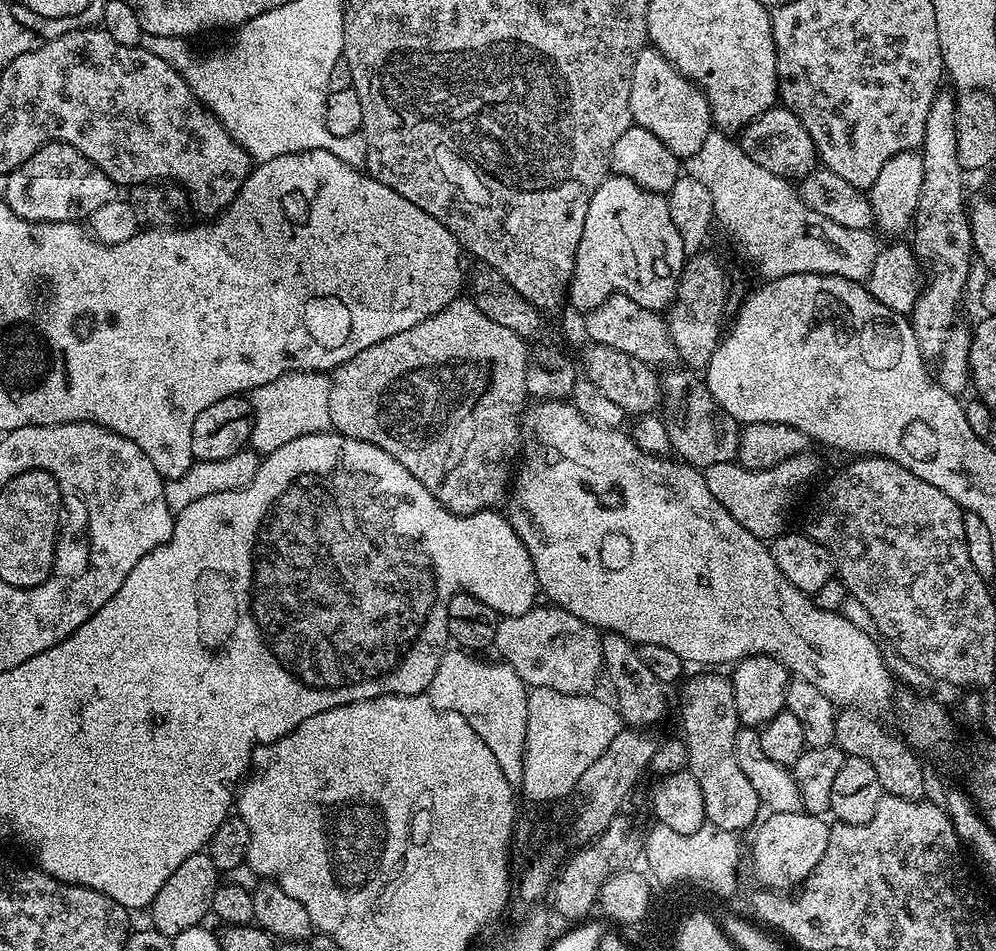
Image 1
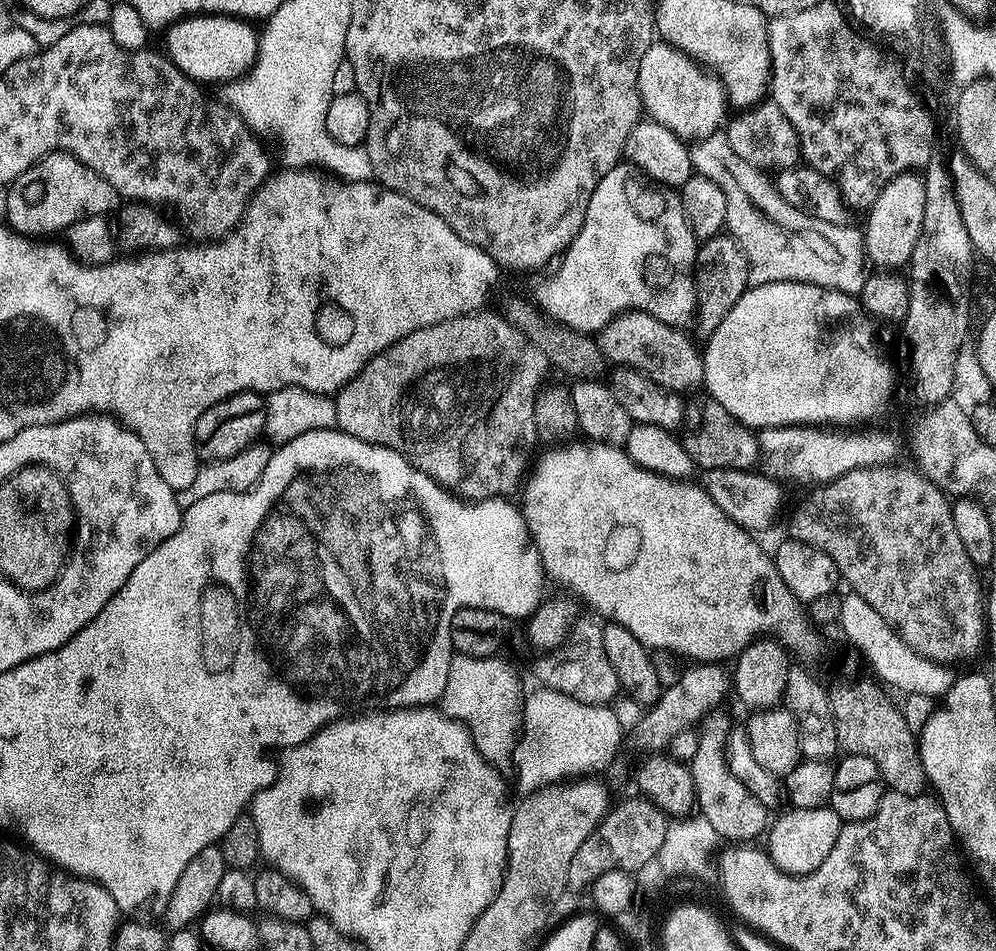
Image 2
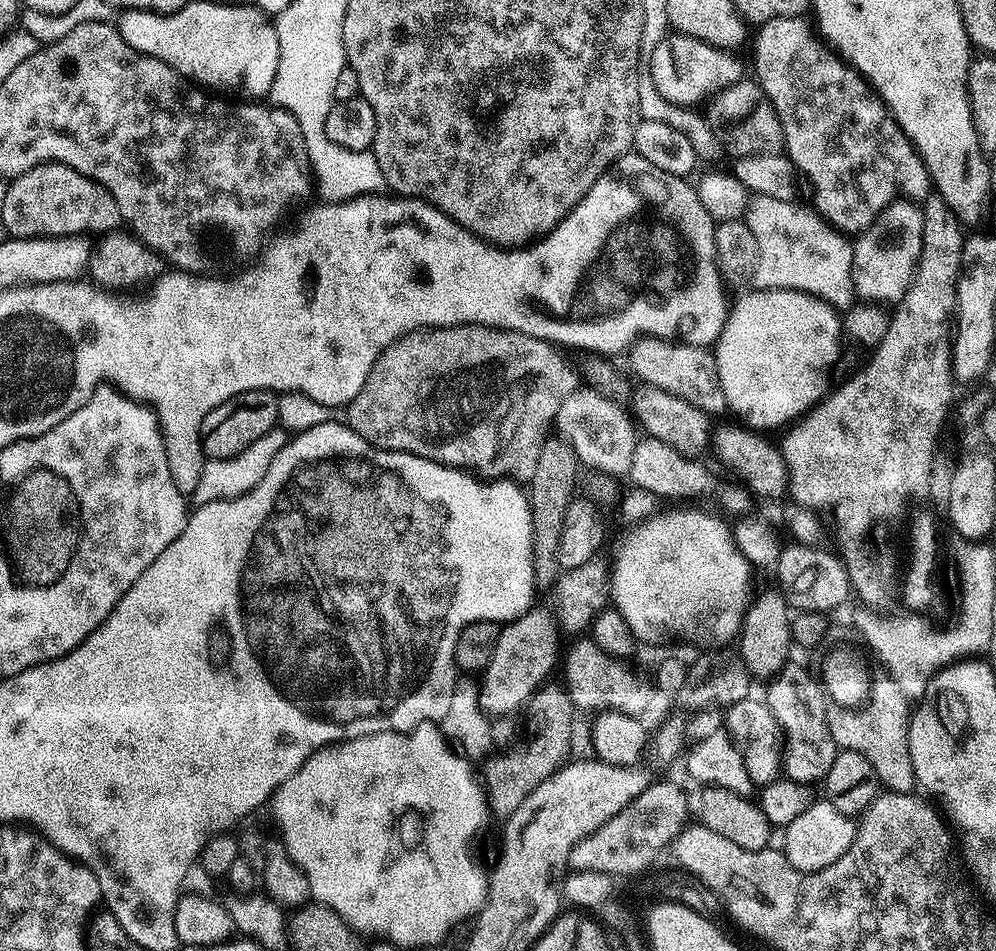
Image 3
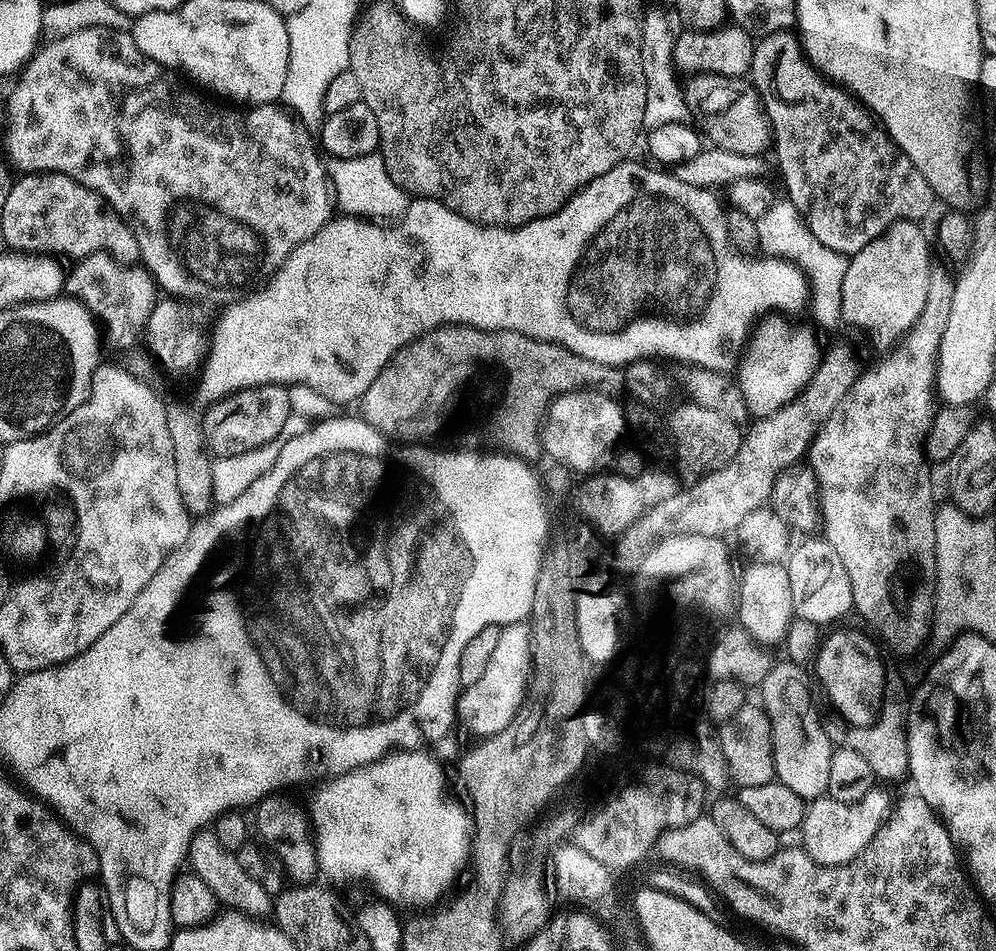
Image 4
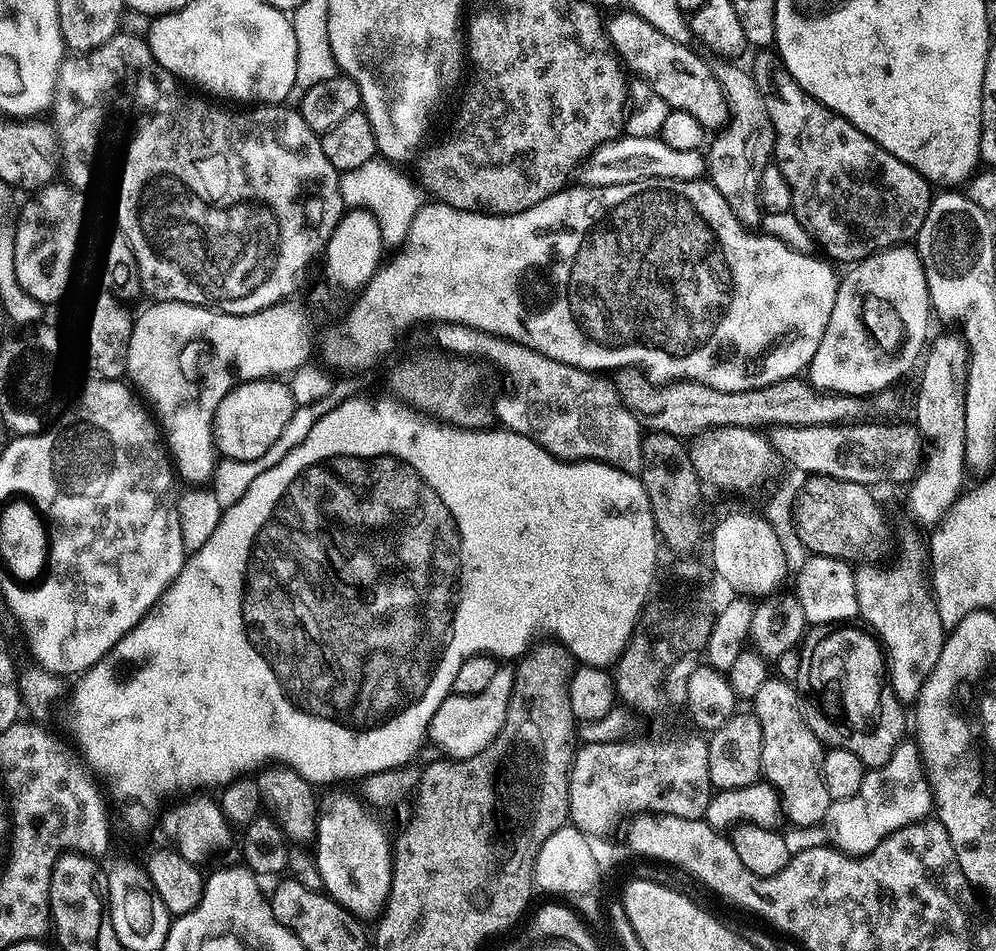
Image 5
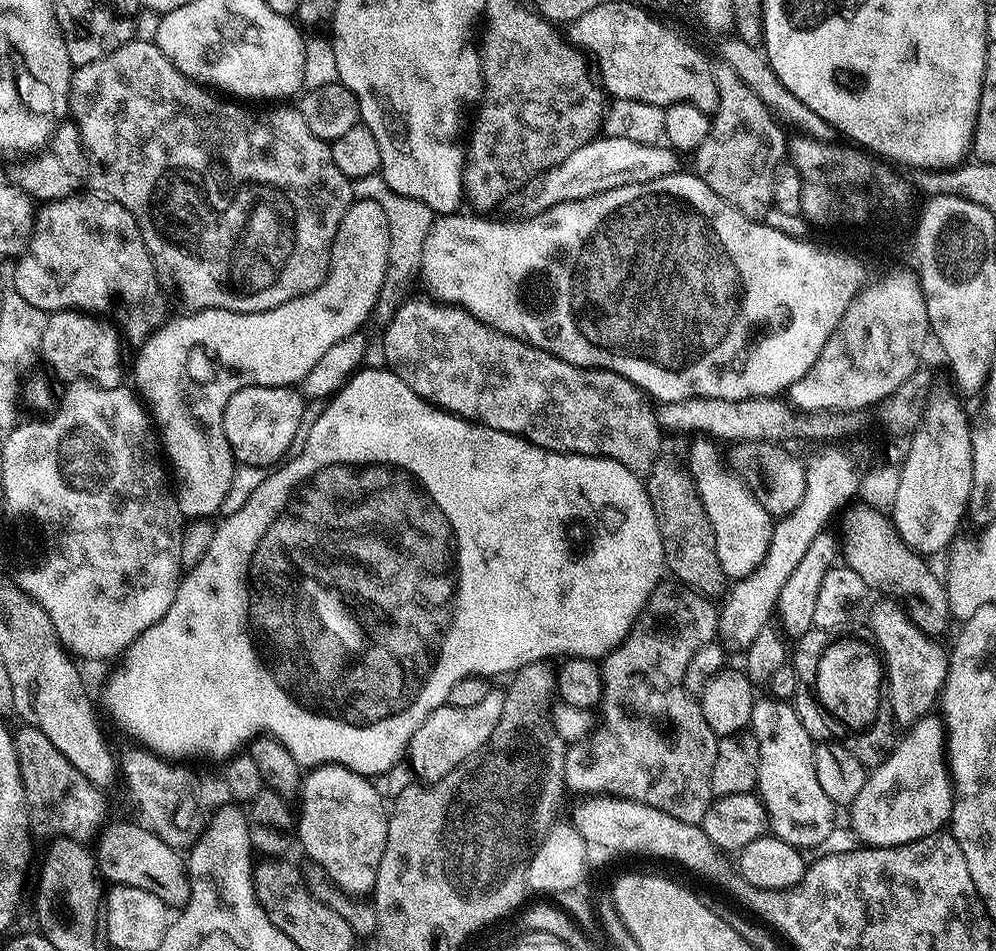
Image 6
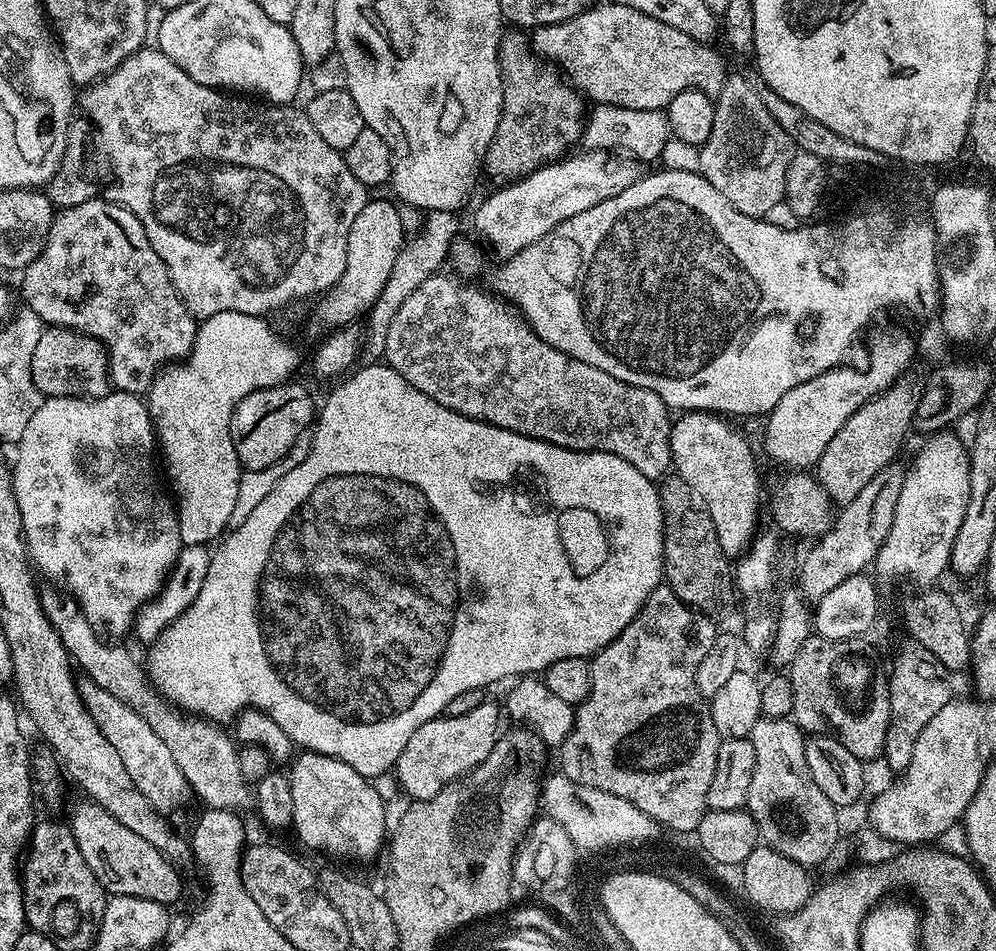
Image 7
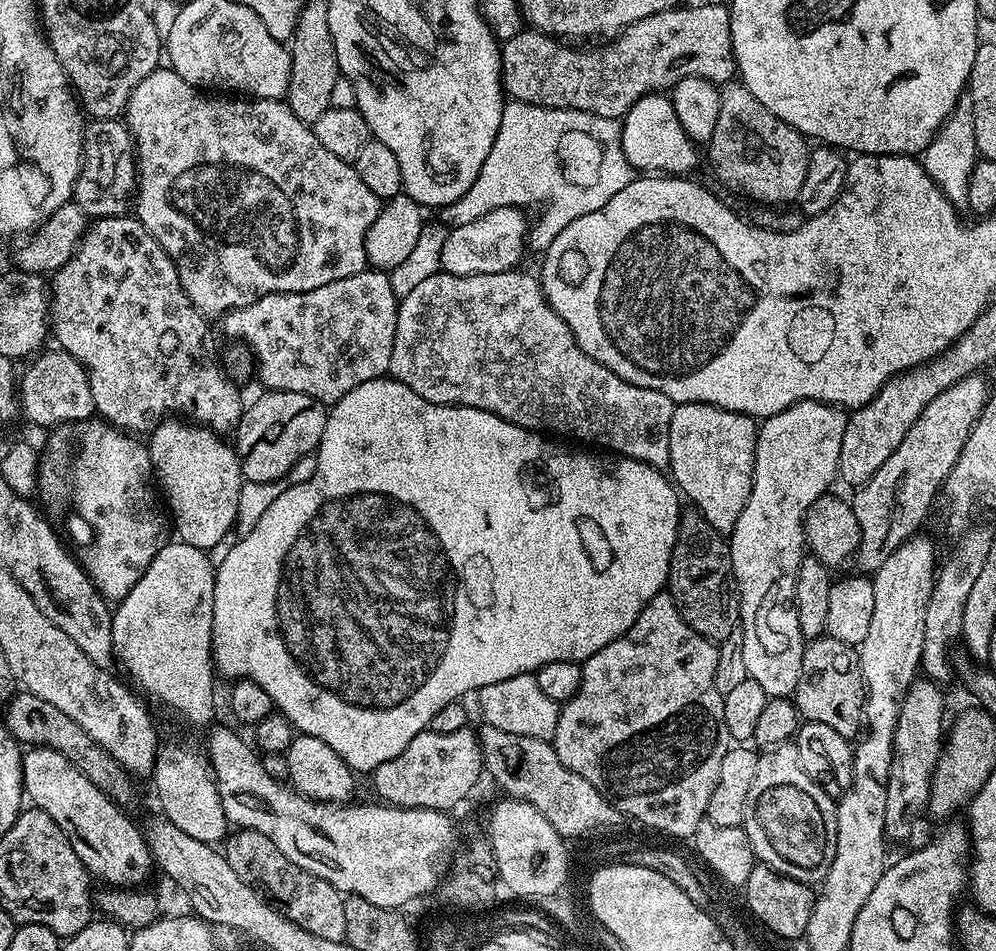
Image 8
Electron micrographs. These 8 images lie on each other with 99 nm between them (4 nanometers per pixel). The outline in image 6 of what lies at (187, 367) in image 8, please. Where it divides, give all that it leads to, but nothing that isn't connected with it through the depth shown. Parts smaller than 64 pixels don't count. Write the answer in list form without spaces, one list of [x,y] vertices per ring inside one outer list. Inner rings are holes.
[[[73,194],[57,200],[50,200],[41,203],[39,207],[35,209],[32,232],[28,235],[26,251],[15,261],[15,264],[17,263],[16,269],[12,272],[12,284],[16,287],[13,288],[15,295],[25,299],[30,306],[37,307],[38,310],[42,310],[47,314],[53,312],[66,312],[69,310],[83,310],[89,314],[104,314],[107,313],[104,311],[113,304],[113,306],[116,307],[117,314],[120,315],[122,319],[128,320],[125,324],[122,324],[123,335],[127,337],[127,339],[129,336],[132,340],[143,342],[147,340],[161,324],[165,323],[166,317],[169,315],[169,313],[167,314],[168,304],[164,301],[163,294],[160,293],[162,281],[156,274],[156,267],[152,261],[152,256],[144,249],[144,240],[140,236],[140,231],[134,222],[134,218],[130,213],[125,212],[121,204],[117,204],[116,201],[111,198],[101,198],[96,194],[91,194],[92,196],[80,195],[81,194]]]

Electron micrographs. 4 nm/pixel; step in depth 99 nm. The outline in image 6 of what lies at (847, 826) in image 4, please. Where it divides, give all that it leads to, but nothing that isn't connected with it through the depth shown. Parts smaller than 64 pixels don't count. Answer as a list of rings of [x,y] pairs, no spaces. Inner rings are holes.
[[[929,714],[897,739],[884,764],[868,773],[868,781],[850,805],[852,828],[865,845],[893,848],[941,831],[952,818],[952,778],[946,763],[946,729],[941,717]]]

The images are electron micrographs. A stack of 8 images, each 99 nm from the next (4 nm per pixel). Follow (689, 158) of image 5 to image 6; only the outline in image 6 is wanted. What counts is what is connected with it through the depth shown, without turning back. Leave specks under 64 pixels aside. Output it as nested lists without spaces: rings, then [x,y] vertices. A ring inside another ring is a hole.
[[[601,135],[586,146],[578,146],[566,162],[551,168],[539,185],[544,208],[552,208],[567,200],[585,200],[599,192],[614,190],[618,186],[630,186],[642,182],[654,182],[654,178],[673,176],[681,167],[681,157],[663,143],[643,144],[630,142],[630,138],[614,138]]]

